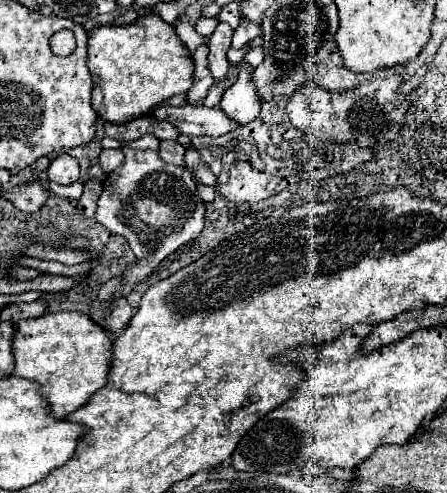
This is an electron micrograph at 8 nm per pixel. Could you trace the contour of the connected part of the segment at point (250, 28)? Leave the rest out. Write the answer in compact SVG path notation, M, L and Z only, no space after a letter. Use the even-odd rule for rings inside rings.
M241 18L241 24L233 34L233 48L243 48L249 40L253 40L257 36L261 36L261 24Z

